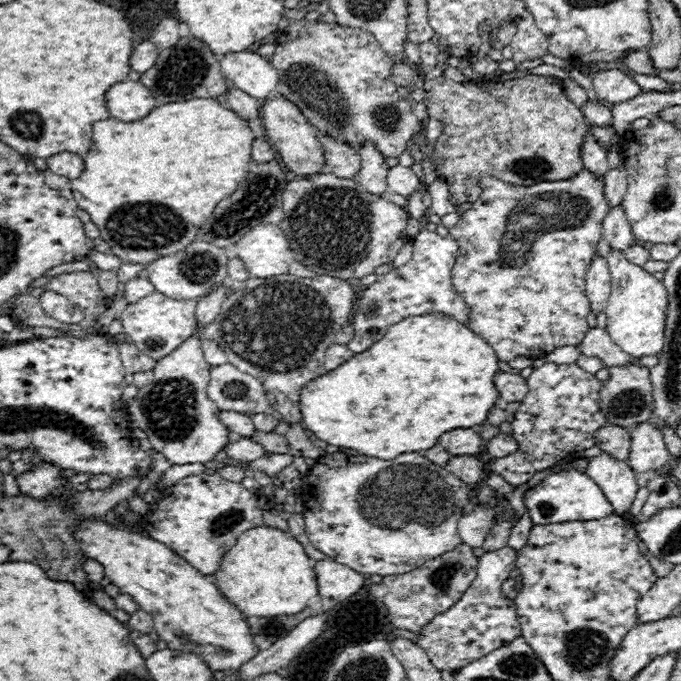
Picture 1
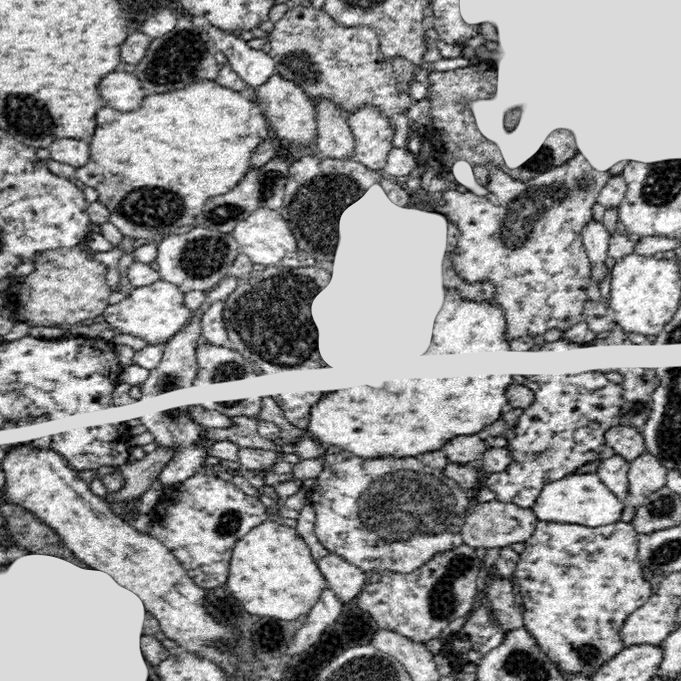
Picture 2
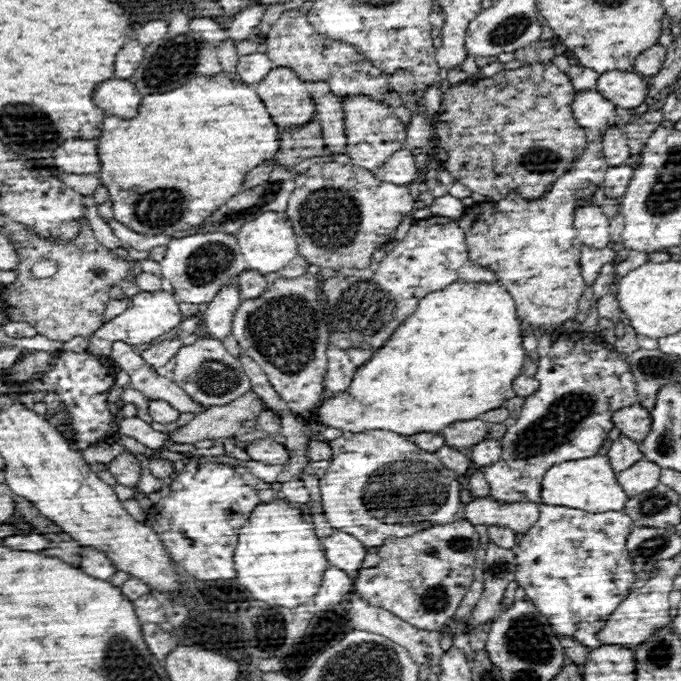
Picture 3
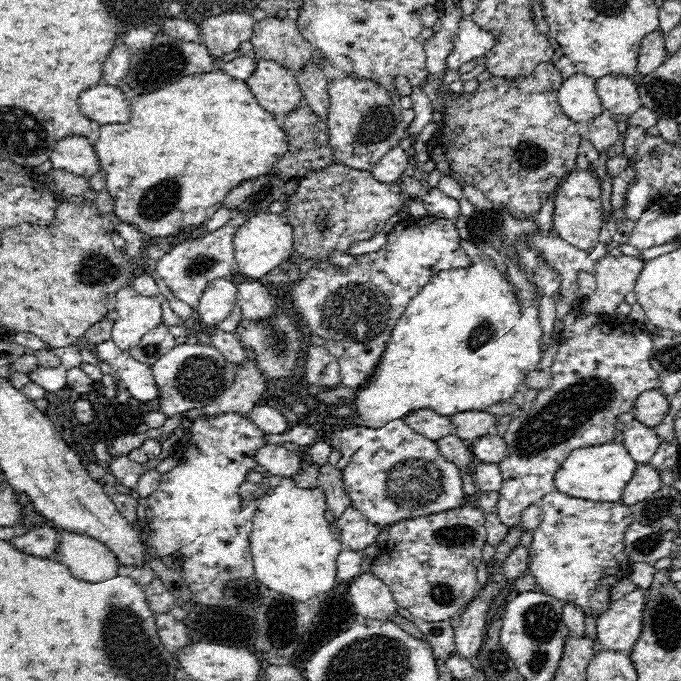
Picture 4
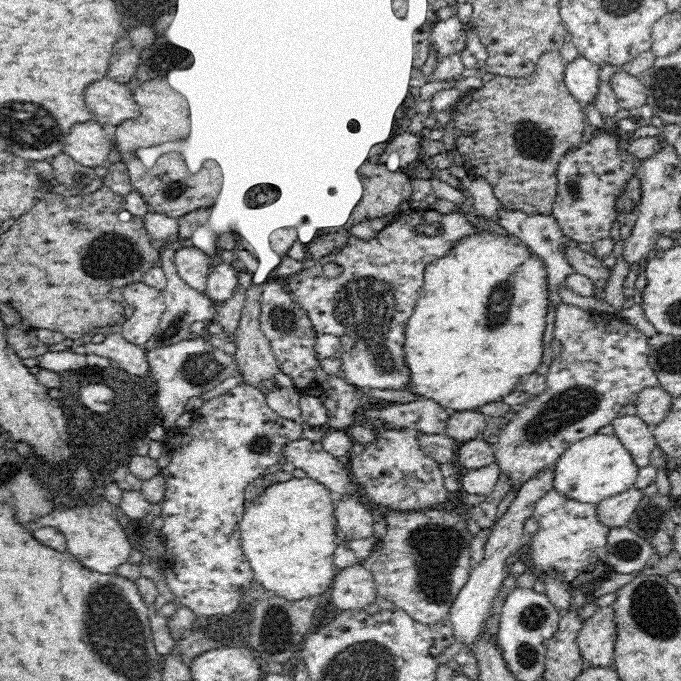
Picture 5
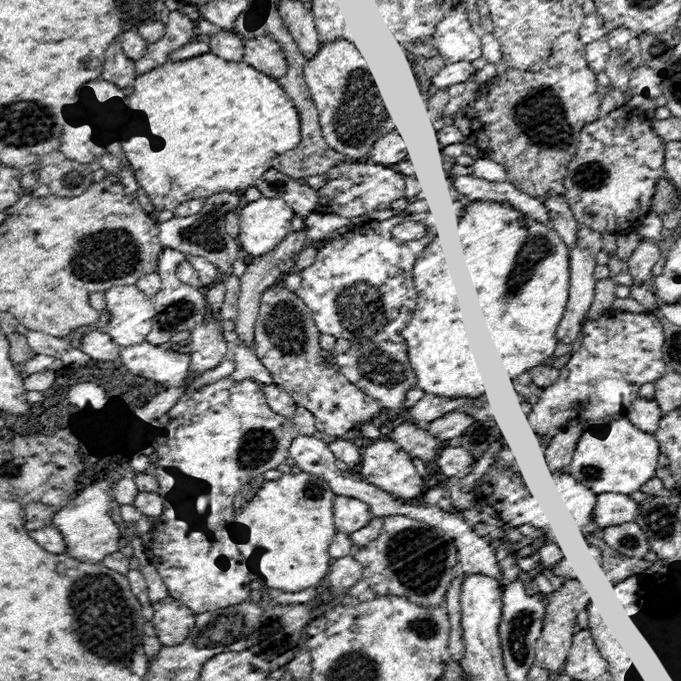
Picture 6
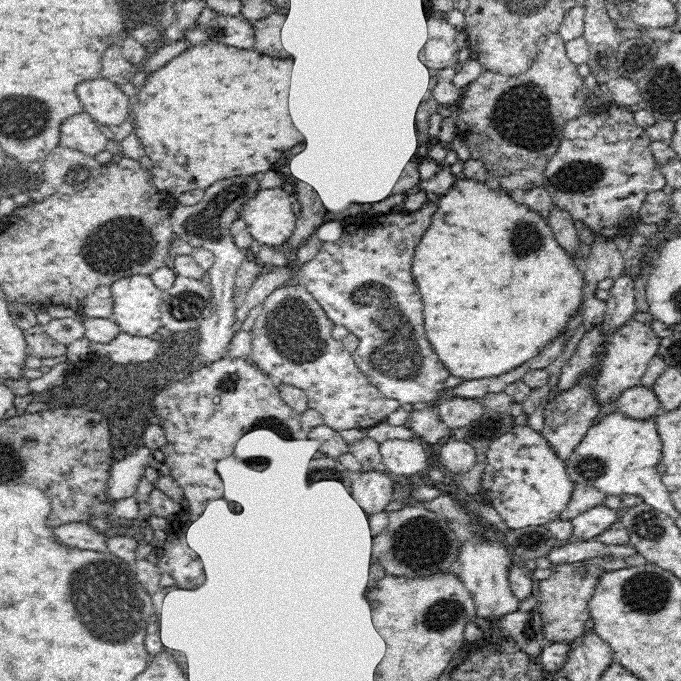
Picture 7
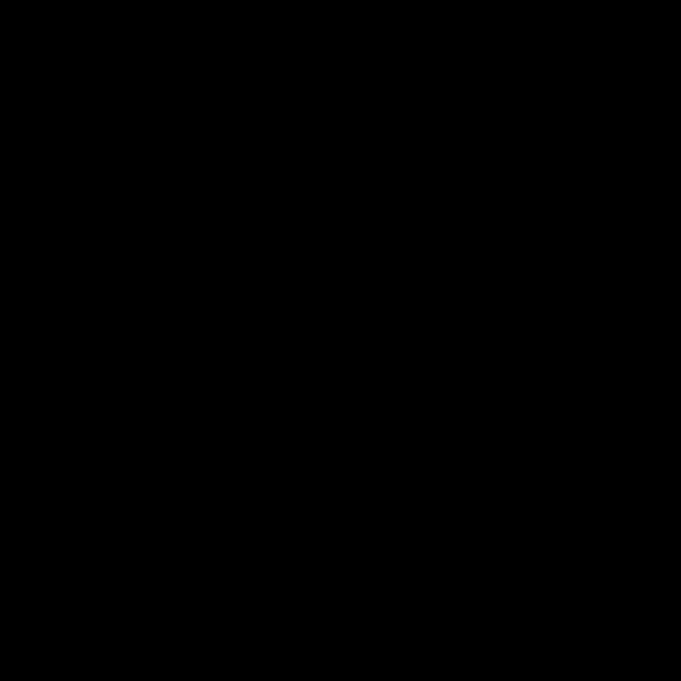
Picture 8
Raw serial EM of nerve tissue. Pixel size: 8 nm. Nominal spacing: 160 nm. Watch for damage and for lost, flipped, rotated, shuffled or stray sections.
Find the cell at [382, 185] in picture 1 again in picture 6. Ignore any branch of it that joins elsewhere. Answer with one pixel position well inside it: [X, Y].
[356, 105]

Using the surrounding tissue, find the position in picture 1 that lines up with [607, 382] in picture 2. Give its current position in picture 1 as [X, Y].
[606, 372]

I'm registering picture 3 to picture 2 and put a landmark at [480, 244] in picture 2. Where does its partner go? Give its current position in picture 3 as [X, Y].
[481, 254]

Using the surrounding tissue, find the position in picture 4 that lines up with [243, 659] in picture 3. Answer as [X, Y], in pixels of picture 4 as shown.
[251, 654]

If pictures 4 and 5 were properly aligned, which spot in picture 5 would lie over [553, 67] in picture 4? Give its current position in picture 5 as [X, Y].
[561, 62]

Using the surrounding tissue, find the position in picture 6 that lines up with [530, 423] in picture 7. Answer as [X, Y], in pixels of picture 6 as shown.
[541, 418]

